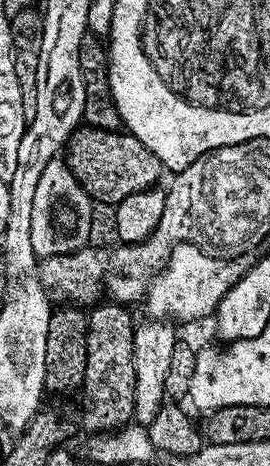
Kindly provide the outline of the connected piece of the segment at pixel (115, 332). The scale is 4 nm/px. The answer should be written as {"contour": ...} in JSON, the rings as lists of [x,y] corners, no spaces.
{"contour":[[[113,300],[104,302],[95,305],[88,314],[87,372],[82,382],[86,403],[82,406],[80,422],[90,432],[109,432],[131,425],[136,400],[136,368],[132,364],[136,318],[126,311],[129,309],[125,305]]]}

